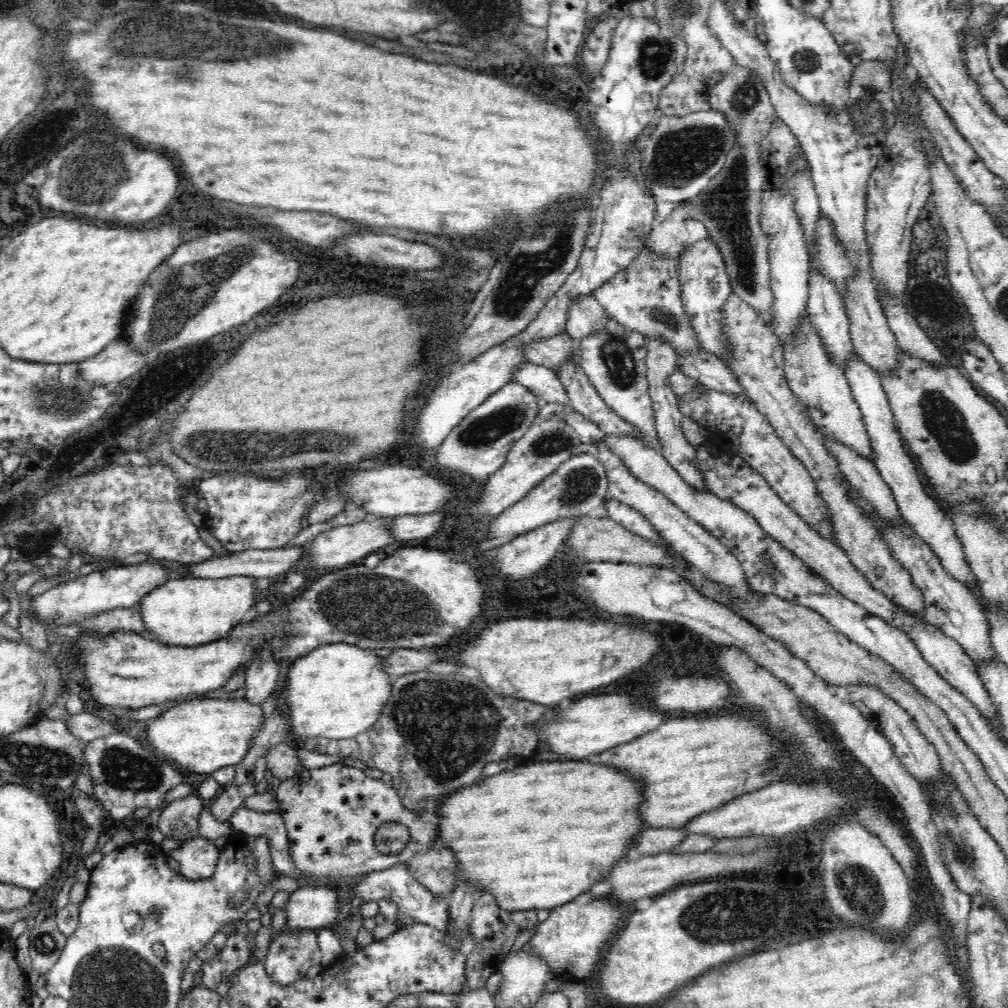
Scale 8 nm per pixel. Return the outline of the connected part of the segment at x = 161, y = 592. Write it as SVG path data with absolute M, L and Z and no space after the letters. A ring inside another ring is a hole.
M253 576L180 578L153 588L137 605L146 631L168 647L187 647L216 642L230 634L252 608L260 579Z

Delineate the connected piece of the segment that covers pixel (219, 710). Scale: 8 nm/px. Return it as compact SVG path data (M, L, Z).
M188 697L170 703L159 716L149 720L145 730L146 742L183 772L210 774L218 768L240 765L250 752L248 742L252 736L257 737L264 723L262 707L243 698L212 700Z

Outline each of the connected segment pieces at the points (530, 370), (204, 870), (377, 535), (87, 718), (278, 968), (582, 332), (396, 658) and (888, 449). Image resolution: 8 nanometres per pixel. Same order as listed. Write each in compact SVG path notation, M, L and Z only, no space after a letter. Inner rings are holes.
M526 361L511 376L511 382L525 386L543 402L560 403L572 407L566 389L554 369Z
M196 836L171 850L169 855L180 863L179 872L186 878L202 881L214 874L221 851L214 841Z
M371 517L369 520L357 522L356 524L334 527L331 530L316 534L312 545L307 549L305 558L308 568L332 568L333 566L342 567L353 563L359 558L366 558L370 553L388 546L395 541L391 535L389 522L393 517Z
M85 711L64 718L63 723L76 738L85 744L107 734L121 733L118 732L116 725L110 723L110 721L104 721L102 717L98 717L98 714L95 716Z
M291 929L287 933L277 933L269 945L266 959L263 960L266 974L282 986L309 976L310 972L319 969L320 964L321 950L317 941L317 929Z
M592 295L574 296L567 312L565 330L576 340L603 329L607 323L605 308Z
M394 649L386 658L382 657L382 667L392 678L406 676L413 672L426 671L432 662L444 660L434 652L418 651L413 649Z
M852 355L851 359L847 360L843 373L850 385L854 400L858 403L863 414L863 422L870 435L872 461L878 467L881 477L893 490L903 520L914 529L919 538L928 543L947 574L972 590L978 583L977 578L966 560L962 543L956 536L952 515L949 512L945 513L940 508L940 504L924 490L924 486L922 486L922 482L918 477L918 470L916 470L916 466L908 452L904 450L902 438L900 438L898 428L894 423L893 410L882 386L880 376L858 355Z

